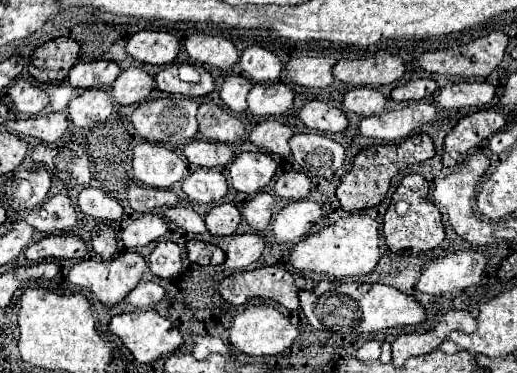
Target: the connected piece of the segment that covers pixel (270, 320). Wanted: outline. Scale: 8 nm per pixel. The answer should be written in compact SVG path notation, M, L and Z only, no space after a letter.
M255 305L247 307L233 319L229 341L237 351L245 355L265 357L265 355L277 355L283 349L287 349L297 339L297 335L299 335L297 327L291 325L291 321L285 315L281 315L273 305Z

